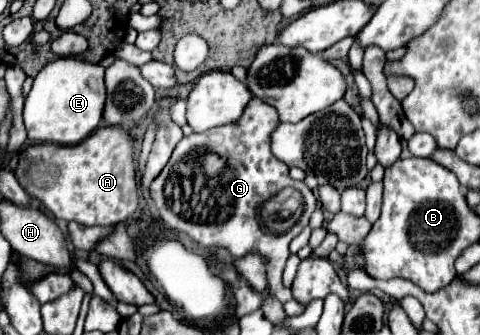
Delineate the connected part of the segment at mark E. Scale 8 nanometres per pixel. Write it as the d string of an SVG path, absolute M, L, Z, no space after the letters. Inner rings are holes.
M73 55L47 63L35 77L33 89L25 97L23 121L29 141L75 145L91 135L103 123L103 105L107 99L103 75L103 65L89 63Z

